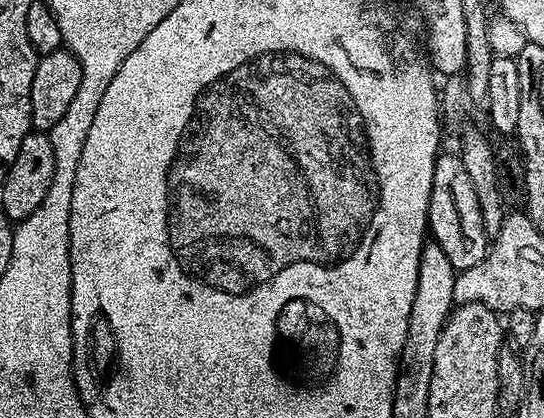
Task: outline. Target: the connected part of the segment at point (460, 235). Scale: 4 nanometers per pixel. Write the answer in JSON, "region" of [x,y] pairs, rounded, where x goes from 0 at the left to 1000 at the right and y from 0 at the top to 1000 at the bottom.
{"region":[[[807,371],[798,392],[787,555],[796,581],[805,584],[816,608],[824,608],[824,627],[831,627],[838,646],[875,636],[893,615],[897,567],[884,522],[882,486],[877,483],[875,457],[868,450],[860,411],[849,395],[847,371]]]}

